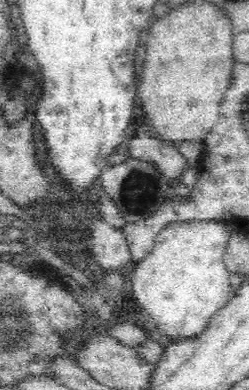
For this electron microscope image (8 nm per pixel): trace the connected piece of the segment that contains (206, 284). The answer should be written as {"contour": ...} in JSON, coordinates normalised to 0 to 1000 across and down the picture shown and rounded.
{"contour":[[[863,564],[839,569],[699,569],[679,572],[618,613],[606,646],[542,679],[518,705],[530,721],[534,772],[550,777],[578,805],[594,805],[606,838],[598,846],[635,867],[667,864],[767,864],[795,859],[859,797],[871,797],[936,754],[924,731],[920,695],[896,672],[908,644],[908,613],[924,603],[924,585],[900,569]]]}

